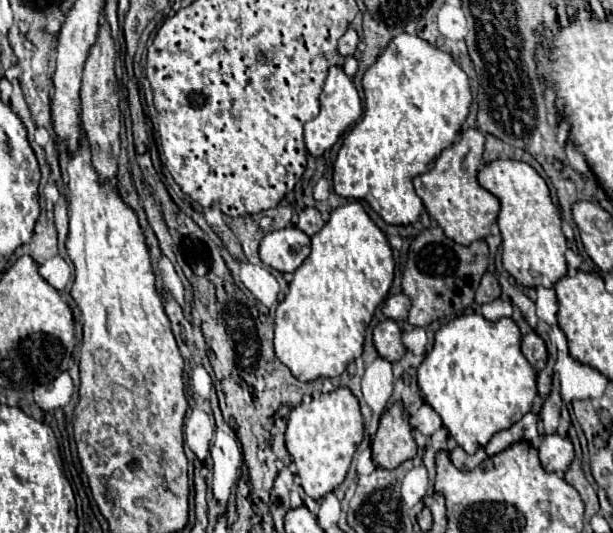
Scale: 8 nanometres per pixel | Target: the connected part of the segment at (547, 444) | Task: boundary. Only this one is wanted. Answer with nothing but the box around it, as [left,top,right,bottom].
[539,434,573,472]

